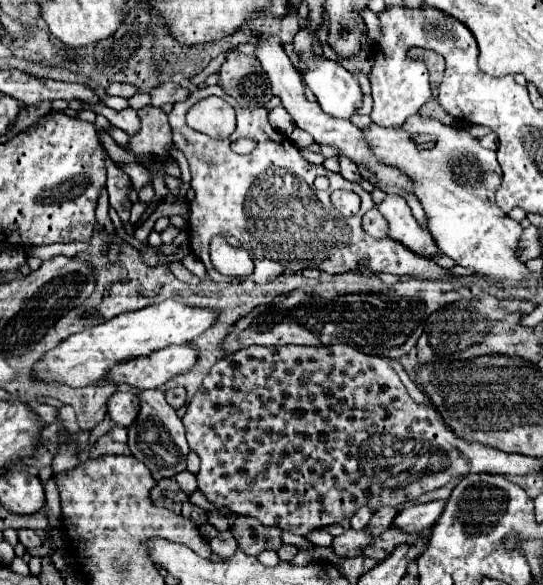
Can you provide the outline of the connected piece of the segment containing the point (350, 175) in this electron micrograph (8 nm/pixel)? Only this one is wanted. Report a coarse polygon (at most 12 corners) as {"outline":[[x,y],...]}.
{"outline":[[340,157],[340,175],[348,181],[360,181],[358,167]]}

